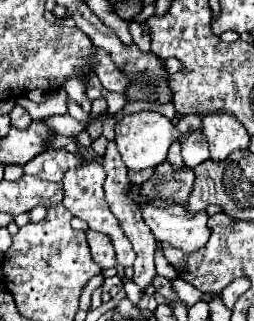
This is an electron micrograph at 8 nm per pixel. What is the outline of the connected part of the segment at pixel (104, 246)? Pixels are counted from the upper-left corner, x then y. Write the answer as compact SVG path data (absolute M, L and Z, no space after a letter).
M91 229L85 231L87 233L87 243L91 247L91 255L93 259L105 269L105 267L115 267L115 253L113 253L113 245L109 241L109 237L101 235L101 233L95 233Z

